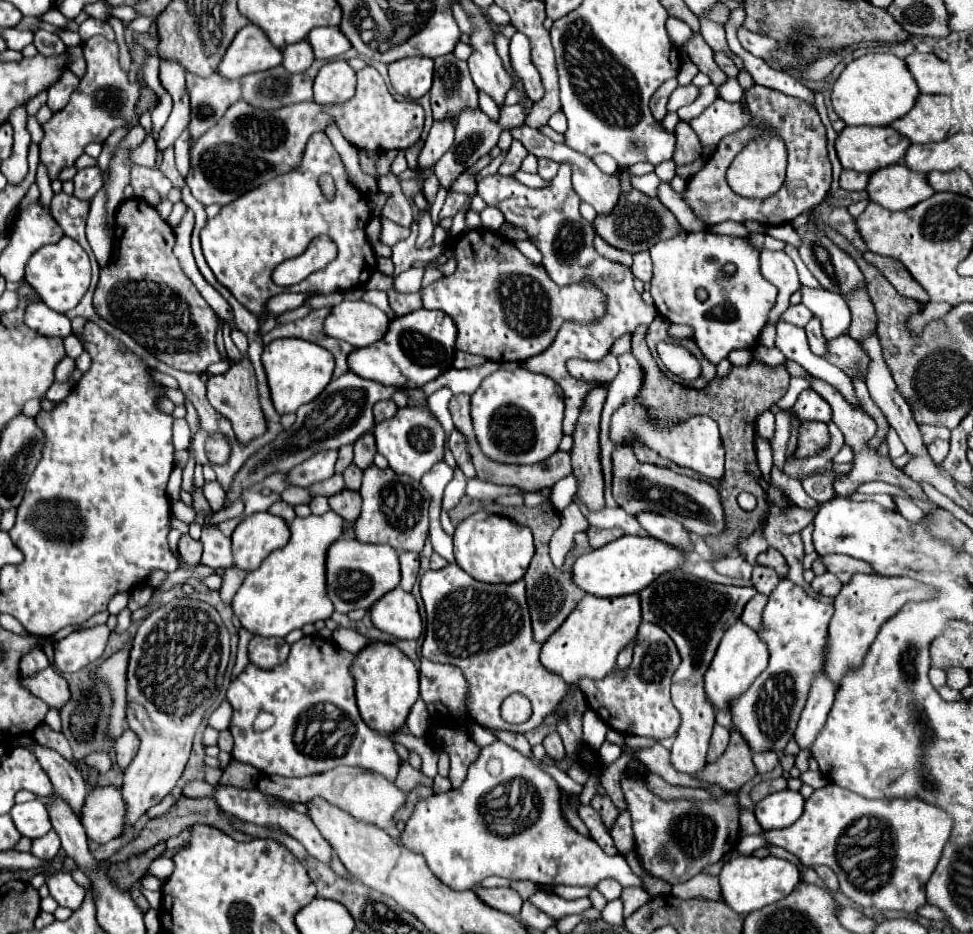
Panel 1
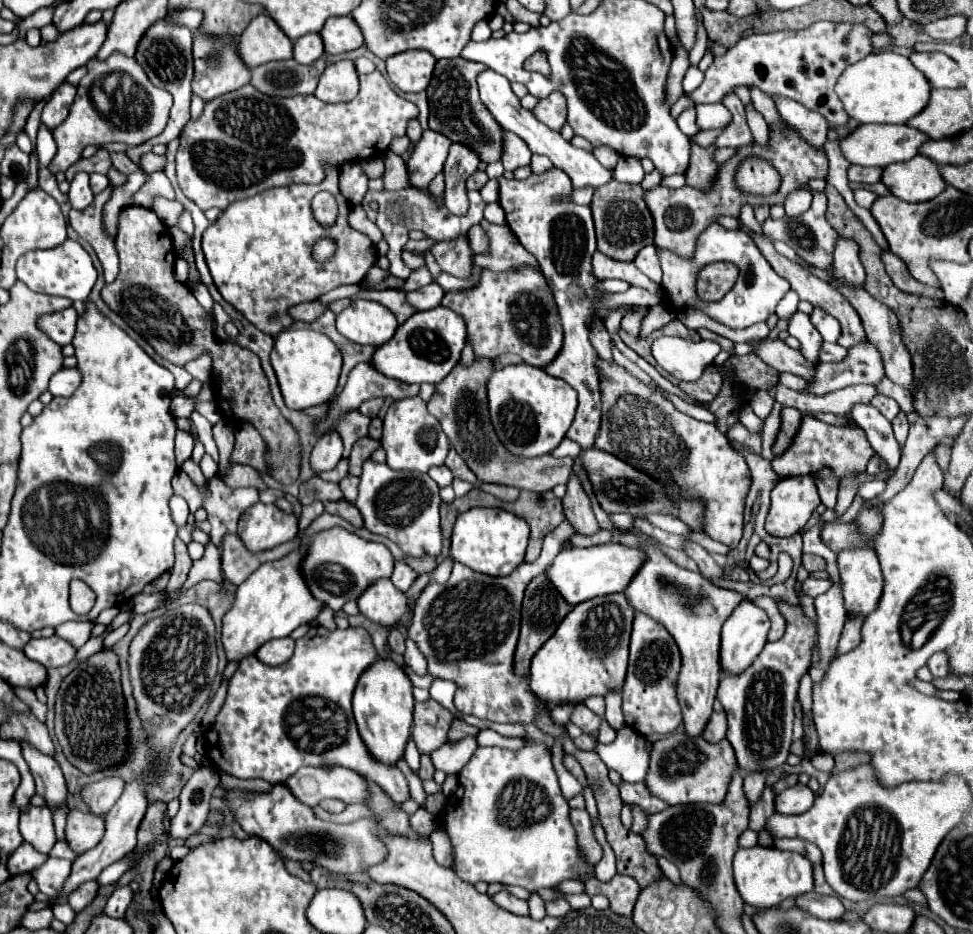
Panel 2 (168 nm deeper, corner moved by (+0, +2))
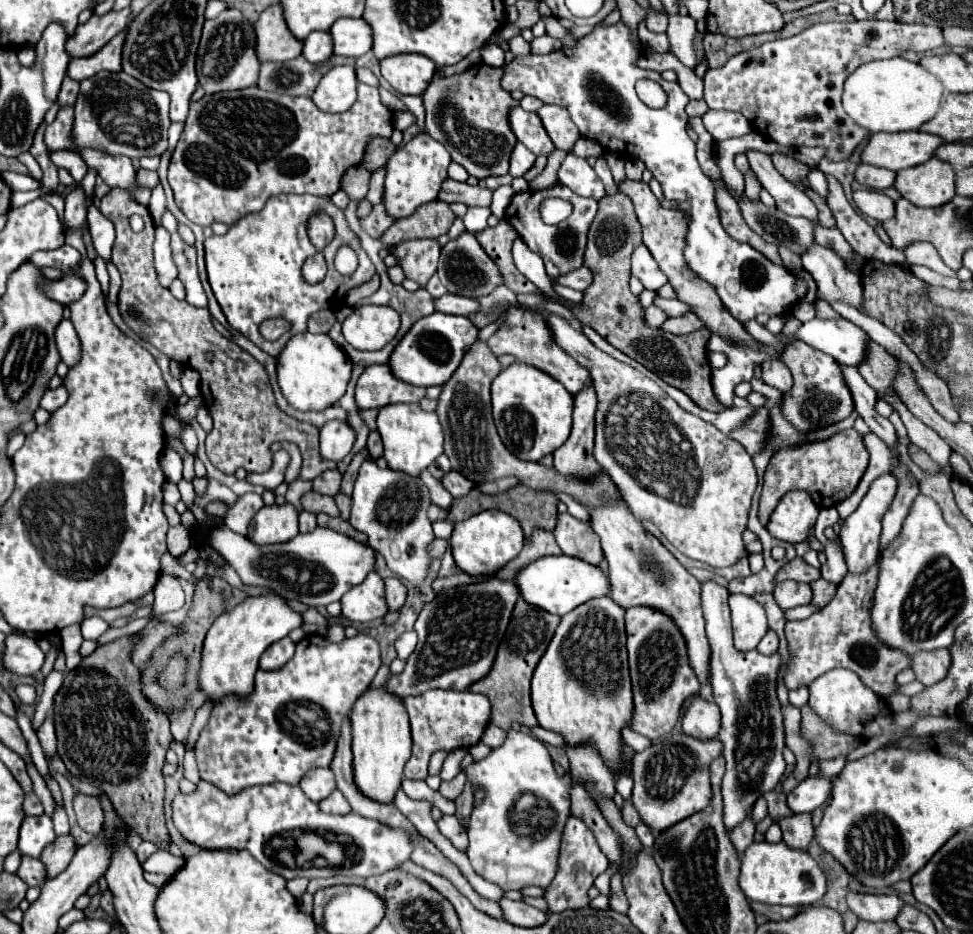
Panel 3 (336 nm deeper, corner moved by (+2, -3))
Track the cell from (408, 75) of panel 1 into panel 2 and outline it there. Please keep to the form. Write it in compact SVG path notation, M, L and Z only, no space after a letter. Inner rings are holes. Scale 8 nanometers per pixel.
M404 51L386 59L388 77L400 91L418 93L430 83L436 59L428 51Z

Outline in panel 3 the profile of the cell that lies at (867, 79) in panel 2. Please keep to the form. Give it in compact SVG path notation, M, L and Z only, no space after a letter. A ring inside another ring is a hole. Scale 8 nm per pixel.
M904 58L874 60L862 64L844 84L844 110L862 128L877 132L906 132L918 130L924 122L934 118L938 112L940 98L944 94L942 82L928 70L922 70L916 62Z

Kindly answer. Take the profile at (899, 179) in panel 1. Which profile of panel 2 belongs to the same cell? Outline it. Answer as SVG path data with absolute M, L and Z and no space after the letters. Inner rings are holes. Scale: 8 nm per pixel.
M922 155L884 167L882 183L894 197L904 199L906 203L930 201L946 189L938 165Z

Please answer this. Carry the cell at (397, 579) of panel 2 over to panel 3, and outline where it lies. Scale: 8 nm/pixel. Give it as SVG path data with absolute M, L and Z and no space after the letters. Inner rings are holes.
M398 578L386 580L386 602L390 612L398 612L406 602L406 588Z

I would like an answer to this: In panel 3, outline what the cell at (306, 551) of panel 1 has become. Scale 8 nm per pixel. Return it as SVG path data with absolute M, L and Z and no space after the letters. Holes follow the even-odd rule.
M278 594L268 596L250 596L234 610L224 612L210 626L200 658L198 686L212 700L212 704L220 702L224 696L248 696L254 690L254 674L258 670L258 660L262 652L276 642L278 638L288 636L290 630L302 624L302 616L288 608L286 600Z

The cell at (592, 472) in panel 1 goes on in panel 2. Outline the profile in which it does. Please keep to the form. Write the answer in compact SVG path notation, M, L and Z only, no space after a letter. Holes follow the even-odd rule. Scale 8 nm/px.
M576 473L568 481L568 491L562 499L562 505L564 505L564 515L574 525L576 533L592 535L600 529L598 521L594 517L594 511L592 511L592 501L586 495Z

